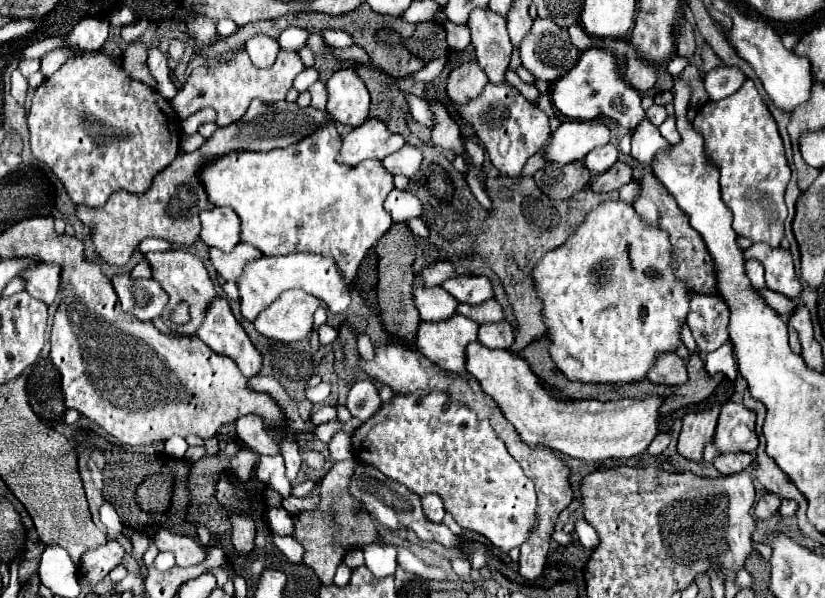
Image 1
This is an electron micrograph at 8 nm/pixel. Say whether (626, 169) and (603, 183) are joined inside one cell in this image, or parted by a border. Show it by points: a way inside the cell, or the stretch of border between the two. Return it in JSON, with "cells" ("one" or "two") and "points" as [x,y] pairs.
{"cells":"one","points":[[613,183]]}

